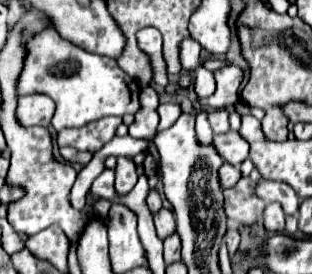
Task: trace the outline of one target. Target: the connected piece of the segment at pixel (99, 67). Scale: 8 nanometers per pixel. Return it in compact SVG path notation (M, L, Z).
M45 28L25 42L27 56L23 60L23 70L17 80L17 94L47 94L53 98L57 110L51 126L59 132L63 128L79 128L87 122L105 116L125 116L137 114L141 104L137 96L137 86L127 74L117 66L113 58L91 54L73 42L55 34L55 30Z

